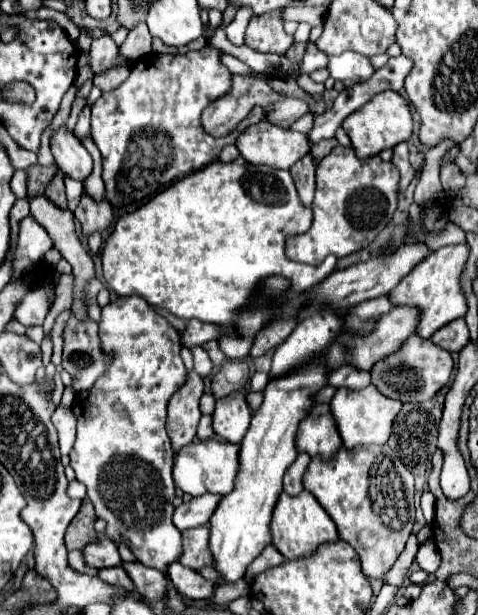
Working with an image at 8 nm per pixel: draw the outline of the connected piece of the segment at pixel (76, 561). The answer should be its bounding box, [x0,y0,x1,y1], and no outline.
[69,551,99,575]

